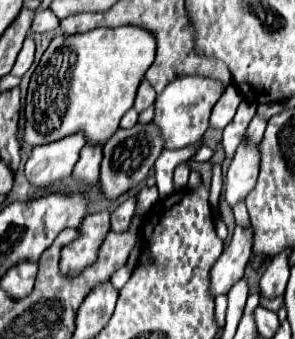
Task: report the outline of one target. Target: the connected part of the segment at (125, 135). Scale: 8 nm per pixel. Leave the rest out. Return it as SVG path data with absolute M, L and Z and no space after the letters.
M149 122L149 124L135 124L129 130L117 130L103 146L103 162L101 162L101 190L105 194L105 198L119 198L121 194L129 192L133 186L141 184L149 170L153 168L155 160L159 158L159 154L165 148L165 140L161 136L161 130Z

